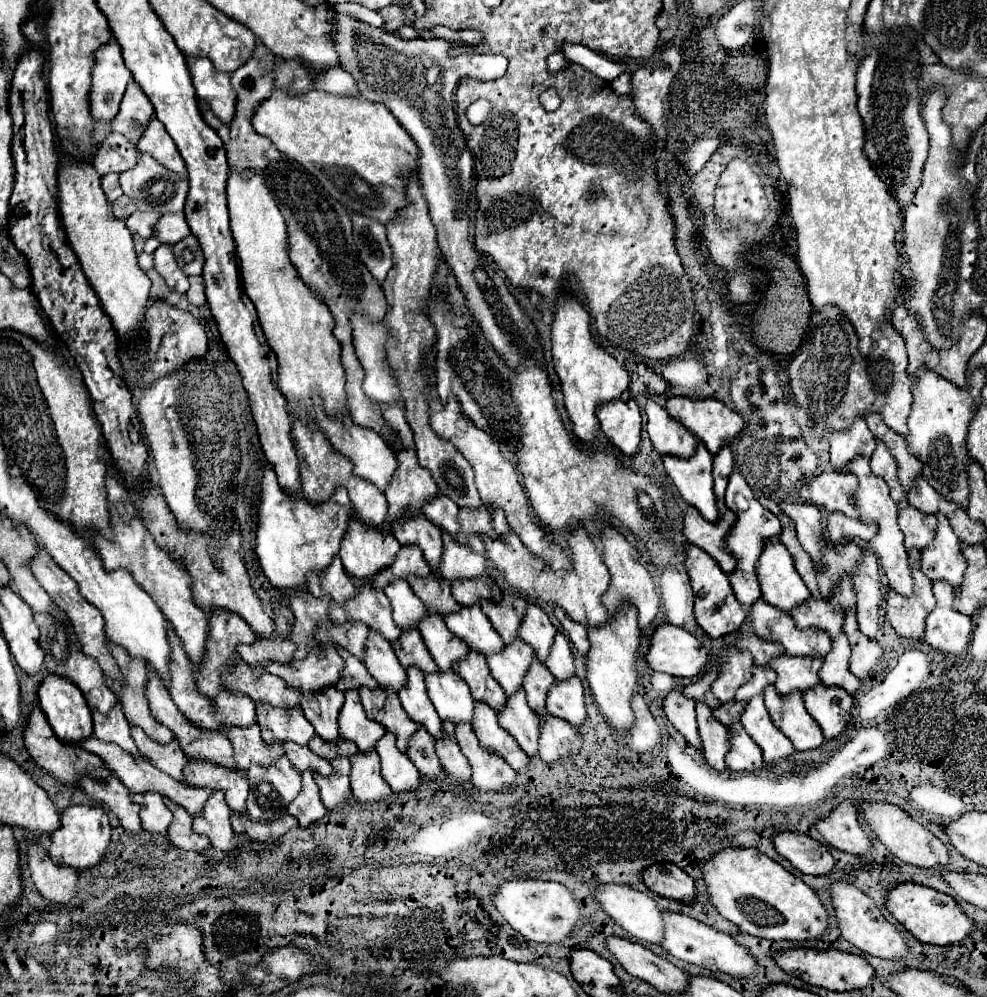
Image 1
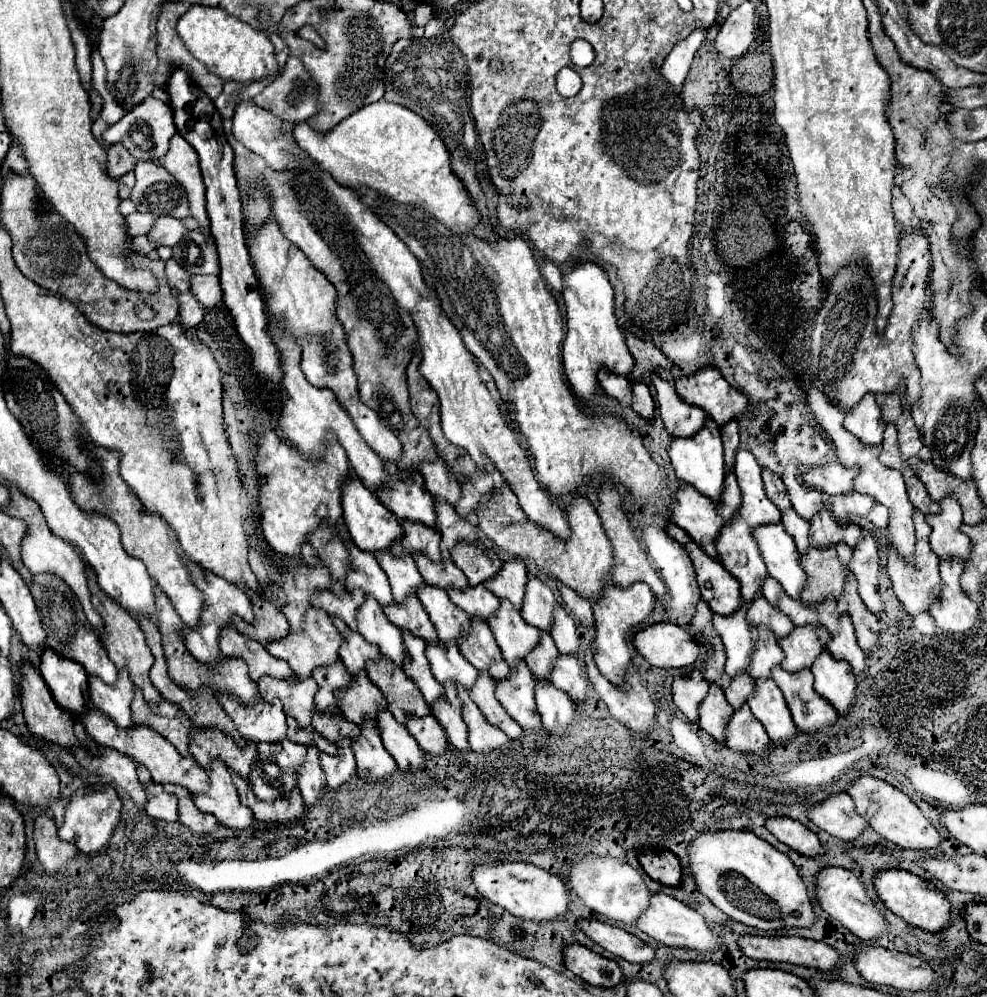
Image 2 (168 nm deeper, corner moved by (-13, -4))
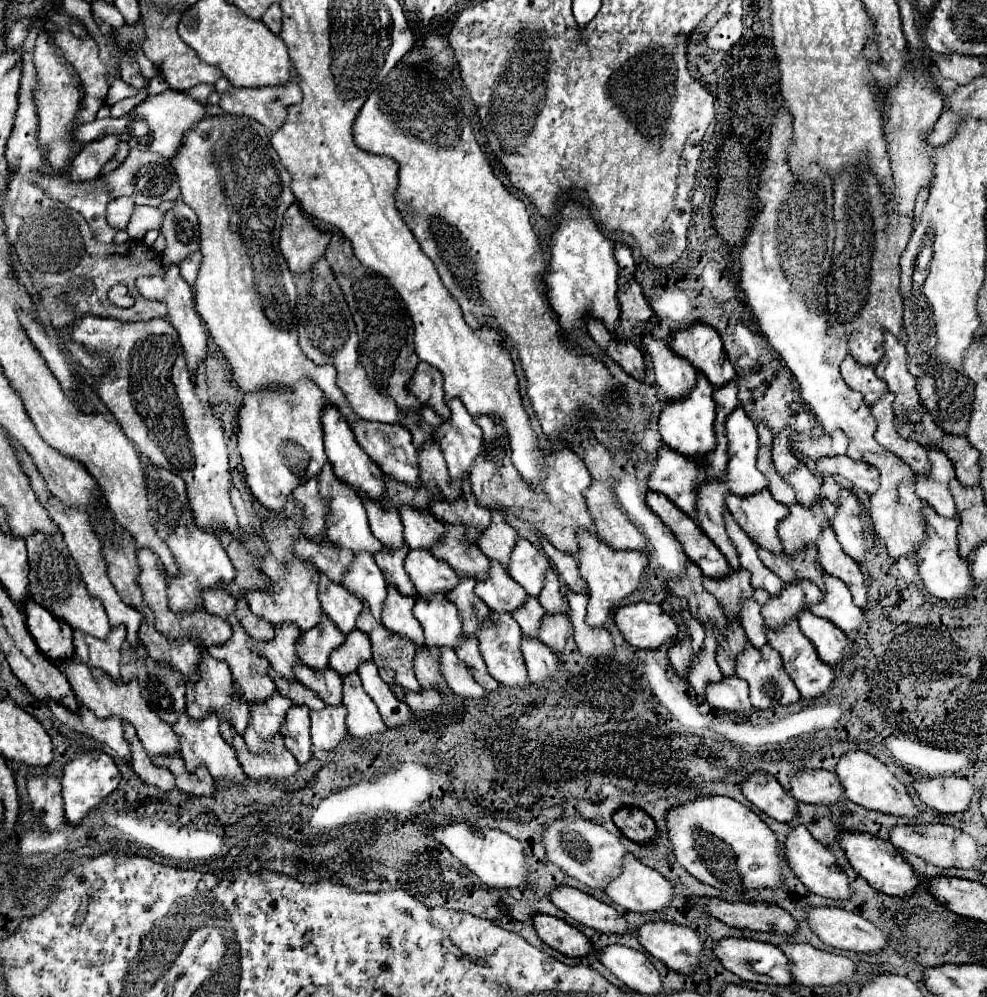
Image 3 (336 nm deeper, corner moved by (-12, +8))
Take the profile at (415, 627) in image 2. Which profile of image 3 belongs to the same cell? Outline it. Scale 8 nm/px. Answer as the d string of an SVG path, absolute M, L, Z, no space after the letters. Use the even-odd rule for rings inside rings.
M404 545L404 549L396 549L396 553L388 553L388 549L380 549L380 553L376 553L376 565L380 567L380 571L384 573L384 579L390 585L396 585L400 593L404 595L412 595L416 597L416 589L408 577L408 573L404 571L404 557L408 553L408 545Z

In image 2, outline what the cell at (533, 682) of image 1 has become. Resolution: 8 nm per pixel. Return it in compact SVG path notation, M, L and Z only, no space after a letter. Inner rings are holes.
M541 633L541 643L525 657L527 667L531 669L531 673L537 677L537 681L551 681L551 673L553 673L553 661L557 661L559 651L553 643L553 639L545 633Z

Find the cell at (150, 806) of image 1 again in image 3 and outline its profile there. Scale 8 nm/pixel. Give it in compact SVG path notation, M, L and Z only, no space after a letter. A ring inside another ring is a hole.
M124 723L124 737L126 741L130 743L130 753L132 753L132 767L136 771L136 775L146 783L146 785L154 785L162 791L170 791L174 789L174 777L168 769L164 767L158 767L150 761L148 753L144 753L144 747L140 745L134 729Z

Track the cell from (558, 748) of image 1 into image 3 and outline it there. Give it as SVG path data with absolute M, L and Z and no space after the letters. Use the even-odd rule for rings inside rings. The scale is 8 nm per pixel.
M522 635L520 647L522 647L522 653L524 653L528 677L530 677L532 683L542 685L544 681L554 677L558 655L552 649L548 649L548 645L544 645L538 639L530 639L528 635Z

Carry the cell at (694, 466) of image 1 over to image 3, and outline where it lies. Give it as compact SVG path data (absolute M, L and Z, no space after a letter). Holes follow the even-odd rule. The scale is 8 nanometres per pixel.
M698 373L696 389L692 389L692 393L688 393L688 397L684 397L682 401L668 401L658 419L658 429L664 443L690 459L710 453L716 445L714 437L716 403L712 399L712 391L714 391L712 383L708 383L708 379L702 373Z

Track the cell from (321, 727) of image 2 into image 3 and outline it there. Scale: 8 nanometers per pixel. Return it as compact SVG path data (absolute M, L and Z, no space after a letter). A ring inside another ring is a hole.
M296 665L296 679L310 687L314 693L318 693L324 703L342 703L342 679L338 673L332 673L332 669L326 669L324 673L312 673L308 665Z

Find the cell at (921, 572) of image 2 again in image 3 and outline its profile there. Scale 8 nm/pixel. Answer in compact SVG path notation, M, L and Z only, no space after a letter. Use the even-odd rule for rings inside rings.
M890 451L864 453L864 461L868 461L870 465L874 465L880 471L880 487L876 493L870 495L870 515L872 515L874 527L878 531L878 535L884 537L890 557L894 557L894 559L910 557L926 537L924 519L920 517L920 509L926 503L914 493L916 475L900 457L896 457Z

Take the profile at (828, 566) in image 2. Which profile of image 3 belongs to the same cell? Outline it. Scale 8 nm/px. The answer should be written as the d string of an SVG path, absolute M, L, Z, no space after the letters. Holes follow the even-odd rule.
M820 501L812 505L812 509L804 509L804 505L800 503L790 505L788 509L790 509L788 517L784 517L784 521L780 521L778 525L778 535L782 539L784 551L792 555L800 547L816 545L818 535L828 523L828 517Z

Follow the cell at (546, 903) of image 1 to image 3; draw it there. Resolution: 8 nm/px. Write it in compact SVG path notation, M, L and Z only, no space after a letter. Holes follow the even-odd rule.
M454 823L454 825L444 825L444 827L424 827L424 833L444 845L452 855L456 855L472 873L480 877L490 887L522 887L522 883L532 883L528 869L526 869L526 853L520 841L514 837L498 831L498 829L480 829L472 827L468 823Z

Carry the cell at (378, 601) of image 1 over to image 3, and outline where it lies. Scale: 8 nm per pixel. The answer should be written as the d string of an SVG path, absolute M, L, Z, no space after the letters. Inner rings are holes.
M324 465L324 473L320 473L318 477L318 491L326 499L326 505L328 505L328 539L332 543L352 549L354 553L362 549L376 553L382 549L380 541L376 541L376 537L372 537L372 531L368 529L364 503L360 501L360 497L356 497L356 493L352 493L352 489L348 489L348 485L340 485L340 481L332 477L332 465Z

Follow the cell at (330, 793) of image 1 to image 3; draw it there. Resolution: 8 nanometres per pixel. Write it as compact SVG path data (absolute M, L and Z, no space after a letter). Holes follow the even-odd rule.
M326 705L320 711L310 711L310 735L316 749L332 751L348 733L344 725L346 709L344 705Z

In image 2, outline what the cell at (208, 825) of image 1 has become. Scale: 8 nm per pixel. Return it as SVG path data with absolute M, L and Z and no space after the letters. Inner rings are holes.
M215 761L211 771L211 789L203 795L193 795L193 801L199 811L215 815L217 821L233 831L241 831L253 825L253 813L245 805L241 805L237 797L237 787L233 785L233 777L221 761Z

